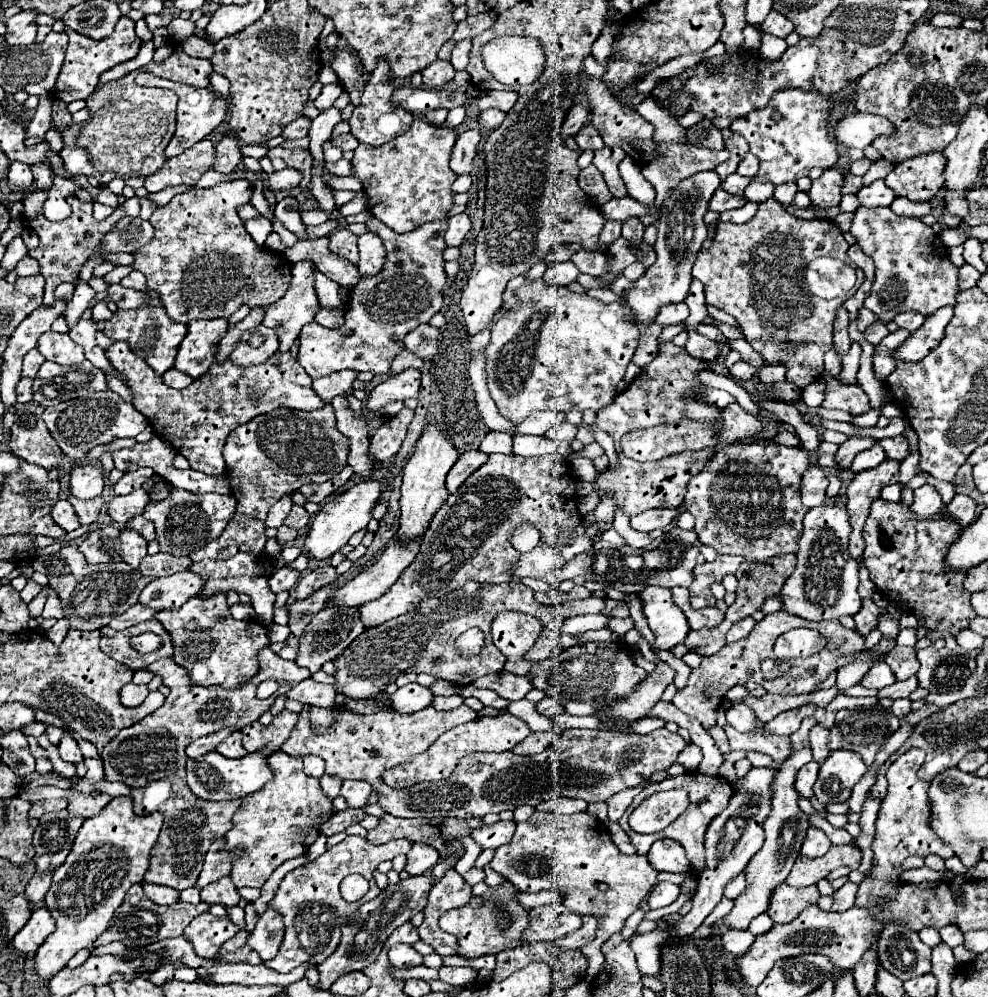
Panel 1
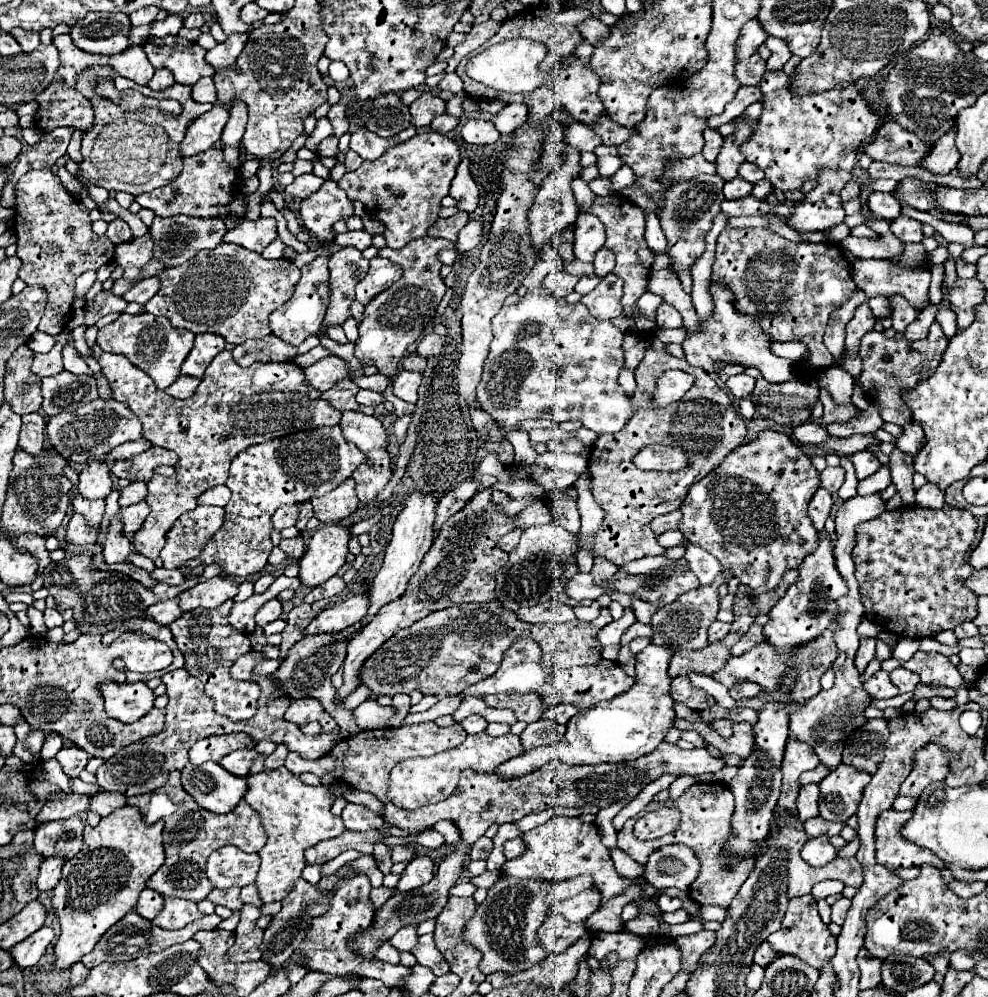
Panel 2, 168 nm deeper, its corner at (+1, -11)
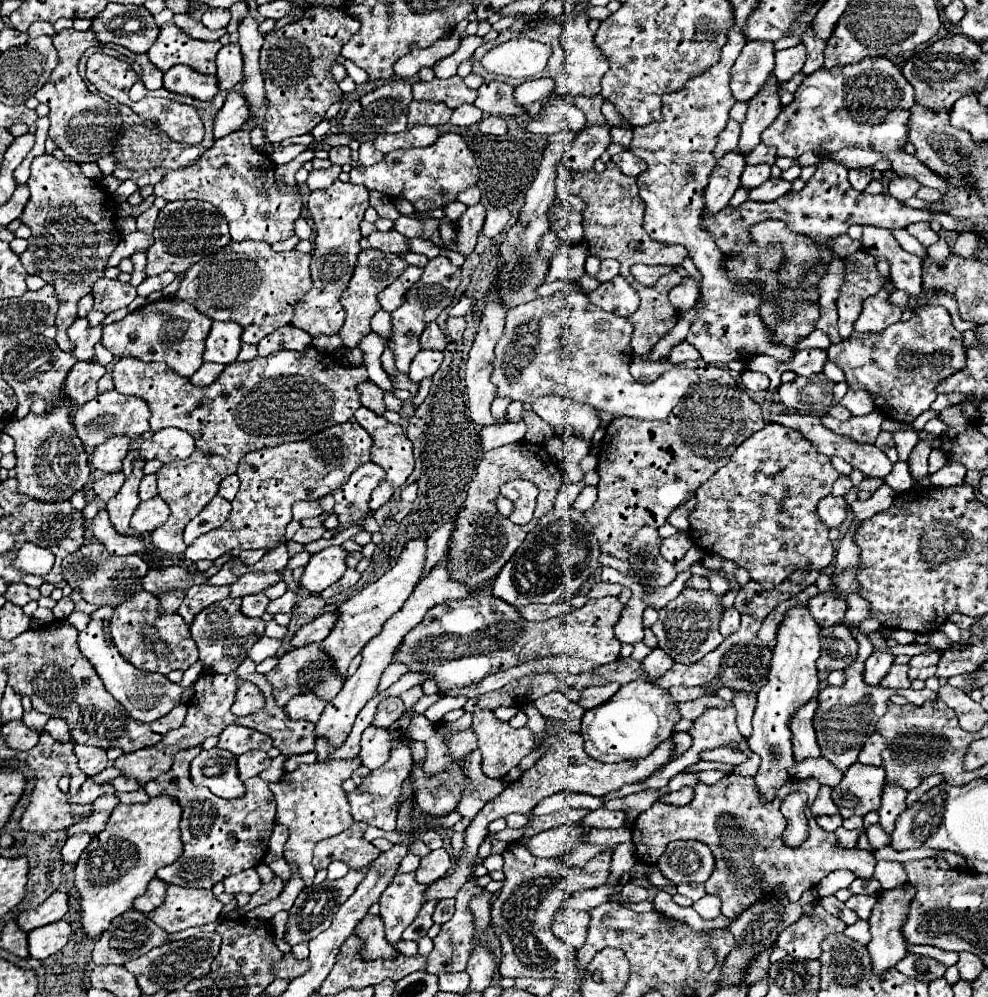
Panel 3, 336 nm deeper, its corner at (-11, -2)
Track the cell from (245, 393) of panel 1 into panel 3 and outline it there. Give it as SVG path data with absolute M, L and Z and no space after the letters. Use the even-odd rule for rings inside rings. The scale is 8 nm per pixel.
M308 348L306 352L282 350L268 358L258 356L252 362L242 362L242 364L232 362L226 366L226 370L220 374L220 378L214 384L204 388L192 386L188 378L176 376L172 368L168 368L168 364L164 362L140 362L136 358L134 360L120 358L112 368L112 376L114 376L114 388L120 394L138 396L148 402L148 408L152 412L152 424L150 424L152 430L176 426L192 434L196 440L196 452L190 458L182 462L164 464L156 472L158 496L164 498L164 502L170 506L170 516L164 526L152 532L152 544L166 554L182 554L186 550L186 544L182 540L184 526L194 516L198 516L198 512L216 496L220 482L238 470L238 462L244 454L260 448L272 448L284 442L306 440L320 430L346 422L360 408L358 384L370 380L364 366L342 366L336 354L320 352L316 348Z

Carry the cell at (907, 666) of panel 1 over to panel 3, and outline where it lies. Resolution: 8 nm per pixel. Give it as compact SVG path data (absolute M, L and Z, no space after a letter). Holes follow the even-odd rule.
M928 666L928 668L910 668L908 676L910 680L928 680L930 676L936 674L936 666Z

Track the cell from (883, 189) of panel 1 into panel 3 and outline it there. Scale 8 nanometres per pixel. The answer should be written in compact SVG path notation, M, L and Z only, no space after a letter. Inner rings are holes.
M896 178L896 180L892 180L888 184L888 194L894 196L896 200L904 202L904 200L912 198L918 188L920 188L920 182L918 180L912 180L912 178Z

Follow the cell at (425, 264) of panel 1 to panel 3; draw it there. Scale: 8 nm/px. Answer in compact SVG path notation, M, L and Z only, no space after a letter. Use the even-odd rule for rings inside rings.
M436 256L434 260L430 260L422 272L422 278L408 290L406 294L406 302L392 312L392 338L394 338L394 358L396 358L396 368L402 374L408 374L410 362L412 358L418 354L420 350L420 334L426 328L428 322L436 320L438 314L452 304L454 292L460 286L460 268L452 266L448 258Z

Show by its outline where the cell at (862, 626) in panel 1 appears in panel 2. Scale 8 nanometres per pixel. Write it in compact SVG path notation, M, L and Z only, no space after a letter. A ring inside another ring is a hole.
M868 637L868 639L860 639L860 647L856 651L856 669L862 673L866 669L866 665L874 659L874 645L876 645L876 639L874 637Z

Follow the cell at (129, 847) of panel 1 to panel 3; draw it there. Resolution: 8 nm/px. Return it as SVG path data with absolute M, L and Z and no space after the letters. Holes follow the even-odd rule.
M170 796L150 798L146 804L118 804L106 828L92 838L76 862L76 888L82 896L82 928L86 936L100 936L110 922L132 908L134 898L146 892L158 868L172 864L182 854L182 808Z

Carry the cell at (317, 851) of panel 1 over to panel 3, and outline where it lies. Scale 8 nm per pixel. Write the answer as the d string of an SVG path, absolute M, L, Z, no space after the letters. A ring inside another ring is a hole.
M350 870L344 878L340 880L324 880L318 886L310 886L304 888L300 892L300 896L296 898L294 906L290 908L290 918L288 918L288 932L286 932L286 940L290 946L298 944L298 942L310 942L312 938L316 938L320 932L324 932L330 922L332 916L336 914L336 908L340 908L340 904L344 904L344 900L348 900L348 896L352 896L352 892L356 890L356 884L360 884L360 880L366 876L366 870Z

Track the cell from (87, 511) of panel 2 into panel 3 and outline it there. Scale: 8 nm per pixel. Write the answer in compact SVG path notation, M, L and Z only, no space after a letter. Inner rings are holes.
M120 470L120 472L114 472L114 474L104 474L104 478L100 478L100 480L94 482L92 490L94 490L94 494L96 494L102 502L108 502L112 496L116 496L116 492L118 492L120 486L124 484L124 480L126 480L126 476L124 476L122 470Z

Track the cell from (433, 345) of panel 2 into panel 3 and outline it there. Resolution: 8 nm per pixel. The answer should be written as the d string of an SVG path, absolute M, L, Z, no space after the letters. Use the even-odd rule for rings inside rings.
M448 318L448 328L446 328L446 332L448 332L448 336L452 338L452 340L460 340L462 338L462 334L464 334L464 328L466 328L466 320L464 318Z

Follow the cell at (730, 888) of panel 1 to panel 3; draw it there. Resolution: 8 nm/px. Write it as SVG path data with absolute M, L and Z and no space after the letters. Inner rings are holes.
M704 896L692 906L702 918L716 918L720 916L720 898L718 896Z

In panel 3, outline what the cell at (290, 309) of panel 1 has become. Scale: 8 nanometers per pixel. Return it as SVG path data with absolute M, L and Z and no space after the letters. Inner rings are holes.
M334 180L330 188L314 190L310 194L308 212L316 224L316 242L314 242L312 262L310 262L314 286L304 296L304 300L296 304L292 324L308 332L312 338L338 334L344 324L346 312L340 304L340 296L352 278L356 258L362 252L360 222L364 220L366 208L368 208L368 190L364 186L354 186L350 182Z

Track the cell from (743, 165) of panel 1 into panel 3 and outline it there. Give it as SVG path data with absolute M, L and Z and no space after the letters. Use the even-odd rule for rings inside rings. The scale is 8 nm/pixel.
M762 142L746 156L746 164L770 164L772 166L774 162L776 162L776 148L768 148Z

